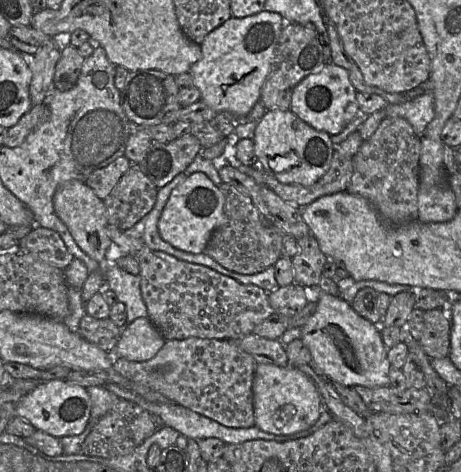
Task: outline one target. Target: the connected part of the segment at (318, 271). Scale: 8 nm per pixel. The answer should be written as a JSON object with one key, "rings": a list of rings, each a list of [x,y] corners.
{"rings":[[[312,235],[296,240],[298,251],[291,259],[294,282],[303,287],[318,288],[327,256],[320,250]]]}

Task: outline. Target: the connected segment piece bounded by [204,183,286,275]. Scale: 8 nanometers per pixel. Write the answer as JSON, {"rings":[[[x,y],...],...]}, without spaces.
{"rings":[[[220,183],[218,188],[225,197],[224,213],[204,253],[224,268],[244,275],[256,274],[274,266],[282,256],[286,234],[266,220],[249,196],[225,183]]]}

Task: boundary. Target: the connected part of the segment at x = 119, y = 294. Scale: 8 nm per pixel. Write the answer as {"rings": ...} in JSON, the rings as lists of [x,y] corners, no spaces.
{"rings":[[[109,261],[109,267],[105,272],[104,288],[111,289],[115,293],[117,300],[125,304],[127,324],[133,322],[137,318],[148,317],[147,307],[141,295],[139,275],[132,275],[122,270],[116,263],[111,264]]]}

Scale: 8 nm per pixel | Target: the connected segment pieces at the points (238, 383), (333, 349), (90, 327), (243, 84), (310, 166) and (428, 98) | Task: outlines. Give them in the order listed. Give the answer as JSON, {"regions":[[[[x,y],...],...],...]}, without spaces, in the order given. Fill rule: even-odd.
{"regions":[[[[187,338],[166,340],[159,352],[150,360],[137,362],[115,358],[113,369],[122,377],[146,386],[164,395],[170,402],[232,428],[255,426],[253,382],[258,363],[229,339]]],[[[318,291],[316,311],[302,327],[301,339],[311,352],[313,365],[331,380],[350,388],[356,386],[374,388],[390,384],[391,364],[379,328],[357,314],[351,304],[342,298]]],[[[86,314],[80,321],[79,334],[98,348],[113,352],[122,329],[109,318],[96,319]]],[[[263,10],[244,18],[232,16],[211,31],[200,44],[202,59],[190,69],[194,83],[201,93],[201,100],[217,113],[247,116],[260,101],[261,88],[269,73],[285,22],[280,14]]],[[[266,110],[253,138],[259,166],[282,184],[312,186],[328,171],[336,150],[331,135],[312,128],[290,110]]],[[[426,91],[405,103],[388,104],[385,114],[406,119],[415,133],[422,136],[428,124],[435,117],[434,95],[431,91]]]]}

